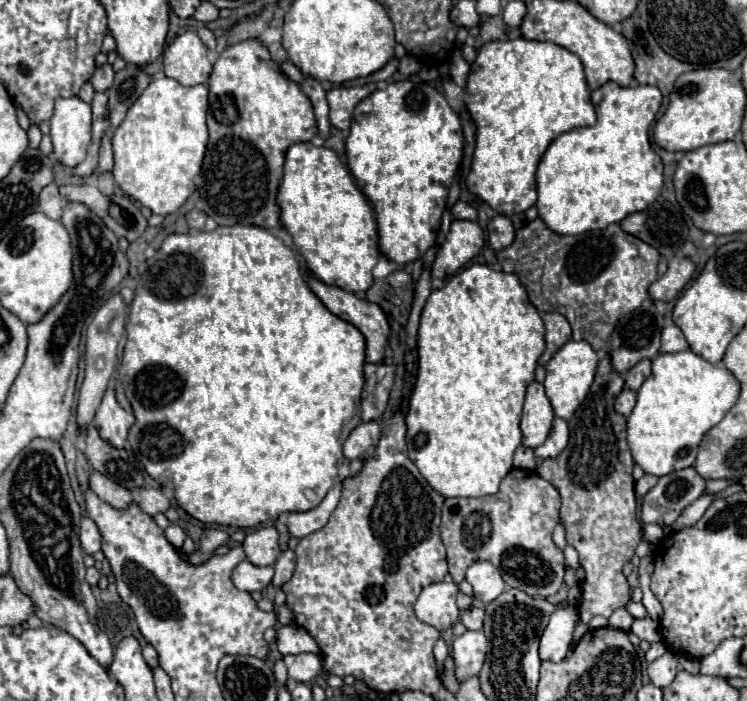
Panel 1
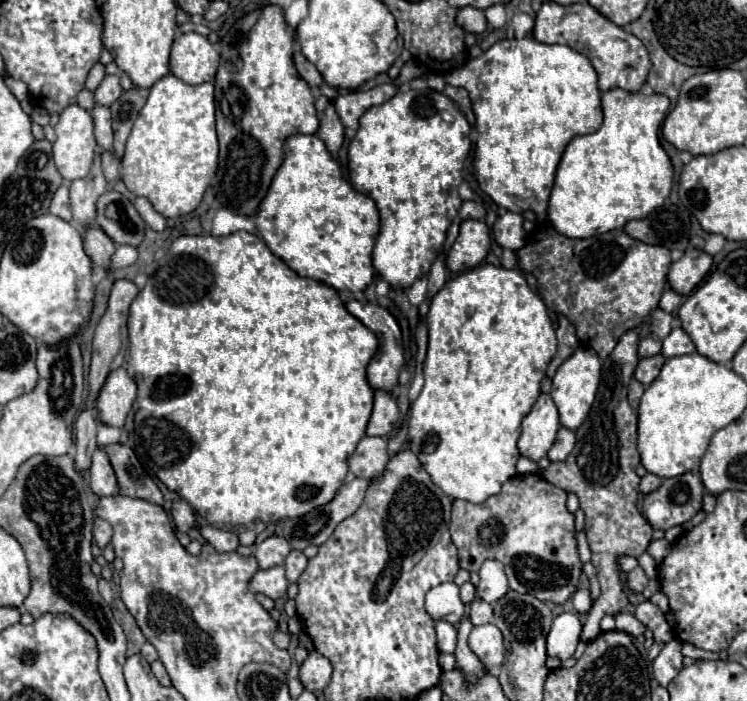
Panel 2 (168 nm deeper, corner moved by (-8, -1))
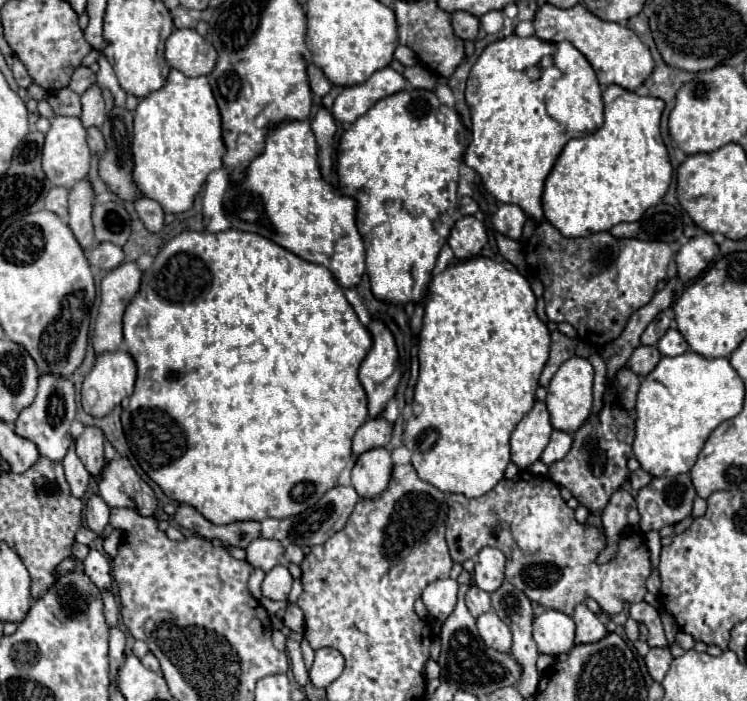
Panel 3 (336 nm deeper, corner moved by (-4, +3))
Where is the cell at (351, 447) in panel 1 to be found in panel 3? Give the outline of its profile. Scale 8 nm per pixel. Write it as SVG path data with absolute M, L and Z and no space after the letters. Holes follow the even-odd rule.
M375 447L361 453L351 469L351 485L357 489L359 497L377 497L381 489L389 483L393 463L385 447Z

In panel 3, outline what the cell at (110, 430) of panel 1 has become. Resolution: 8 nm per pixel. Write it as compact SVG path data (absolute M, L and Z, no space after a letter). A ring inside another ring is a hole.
M115 351L97 357L95 367L83 381L81 405L93 417L109 415L125 397L133 395L137 367L129 353ZM85 393L97 393L93 401Z

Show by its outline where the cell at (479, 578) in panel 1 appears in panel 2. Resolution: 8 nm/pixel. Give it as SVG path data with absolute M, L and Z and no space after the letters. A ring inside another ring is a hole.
M487 559L479 569L479 577L481 579L479 579L479 585L477 585L477 595L487 603L495 603L509 589L501 561Z

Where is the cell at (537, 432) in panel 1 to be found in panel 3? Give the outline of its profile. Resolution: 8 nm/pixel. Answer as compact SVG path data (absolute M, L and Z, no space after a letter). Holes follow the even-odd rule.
M535 401L533 409L519 421L515 431L511 433L511 461L521 469L527 469L531 463L535 463L549 443L551 431L553 425L547 405L543 401Z

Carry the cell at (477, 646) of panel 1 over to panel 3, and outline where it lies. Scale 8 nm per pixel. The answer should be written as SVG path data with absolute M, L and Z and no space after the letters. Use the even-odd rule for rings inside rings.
M489 611L477 617L477 629L479 629L479 637L485 641L487 647L501 653L507 653L511 649L509 627L497 617L497 613Z

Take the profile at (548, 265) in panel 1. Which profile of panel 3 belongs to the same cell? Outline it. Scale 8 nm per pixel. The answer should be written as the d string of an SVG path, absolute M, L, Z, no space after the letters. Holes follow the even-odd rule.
M543 221L525 243L525 259L543 281L547 317L571 323L581 341L603 347L621 335L633 311L651 301L657 283L667 277L673 251L663 241L617 239L611 233L563 237Z

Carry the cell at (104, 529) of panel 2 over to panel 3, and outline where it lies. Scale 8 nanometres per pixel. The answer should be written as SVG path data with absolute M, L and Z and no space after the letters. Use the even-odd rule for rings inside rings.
M91 497L85 505L85 523L91 531L101 533L109 523L109 505L101 501L101 497Z

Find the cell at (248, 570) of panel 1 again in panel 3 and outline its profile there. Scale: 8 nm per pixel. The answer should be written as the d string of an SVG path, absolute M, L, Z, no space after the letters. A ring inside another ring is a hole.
M277 565L269 573L265 573L261 589L263 589L263 595L273 601L287 601L291 585L293 585L293 579L291 579L287 567Z

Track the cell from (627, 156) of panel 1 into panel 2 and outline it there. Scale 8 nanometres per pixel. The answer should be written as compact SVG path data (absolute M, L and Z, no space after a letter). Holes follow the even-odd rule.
M611 89L603 93L605 121L599 131L591 135L575 137L559 163L555 175L555 187L549 199L549 221L565 237L593 237L595 233L607 233L621 229L627 221L645 219L653 209L661 207L673 187L673 165L665 149L659 143L659 127L667 115L669 99L665 95L629 93L625 89Z

